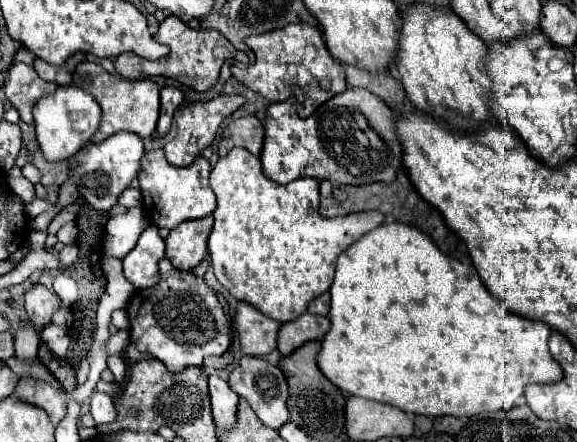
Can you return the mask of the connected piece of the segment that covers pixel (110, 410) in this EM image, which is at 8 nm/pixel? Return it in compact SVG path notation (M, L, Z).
M95 392L93 398L91 398L91 408L89 408L89 414L93 416L93 420L97 424L107 424L107 422L113 422L117 412L115 412L115 404L113 404L113 398L109 394L103 394L103 392Z

